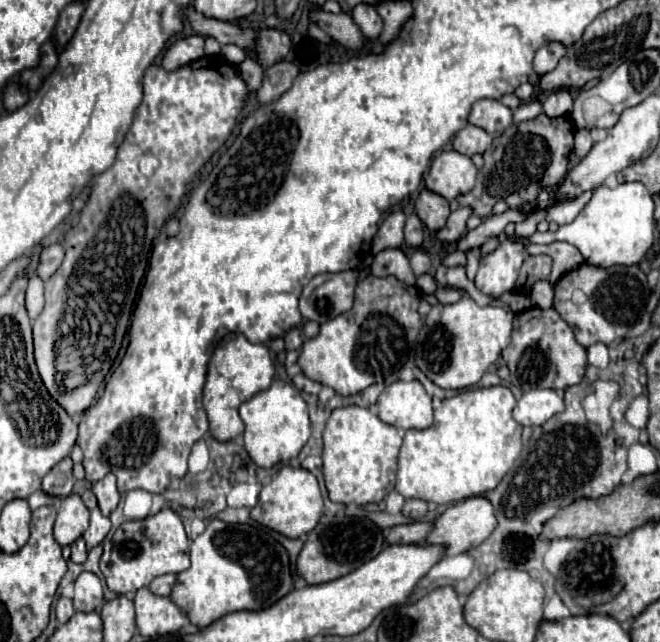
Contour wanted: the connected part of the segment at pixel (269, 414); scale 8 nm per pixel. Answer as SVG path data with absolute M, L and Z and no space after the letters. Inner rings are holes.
M275 380L269 390L259 392L243 402L239 414L245 424L245 450L249 458L261 468L273 468L281 462L289 462L301 452L311 436L307 404L291 382Z

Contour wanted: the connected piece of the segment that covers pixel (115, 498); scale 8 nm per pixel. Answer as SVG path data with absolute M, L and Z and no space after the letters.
M107 474L103 480L95 482L93 494L97 496L97 502L99 502L103 516L109 516L119 504L119 492L117 492L117 486L115 486L115 476Z

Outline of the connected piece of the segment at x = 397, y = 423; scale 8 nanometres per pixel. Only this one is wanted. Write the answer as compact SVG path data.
M419 380L393 382L387 386L379 400L379 418L401 430L423 430L433 424L431 396L425 392Z

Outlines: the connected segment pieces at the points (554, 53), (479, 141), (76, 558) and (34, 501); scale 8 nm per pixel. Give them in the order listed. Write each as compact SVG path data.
M549 42L549 44L541 46L535 52L535 60L533 60L535 62L535 72L539 76L551 72L557 66L557 62L565 56L565 52L567 52L567 48L563 44L559 44L559 42Z
M467 124L463 130L459 130L459 132L455 134L453 148L455 148L459 154L473 156L473 154L477 154L477 152L483 154L483 152L491 146L491 142L493 142L493 138L491 138L485 130L477 128L477 126L473 126L473 124Z
M79 538L71 544L71 560L77 564L83 564L87 558L87 548L85 548L85 540Z
M39 490L39 492L33 492L33 494L27 498L27 502L29 502L29 508L31 508L31 510L37 510L39 506L53 504L53 498L47 496L43 490Z

